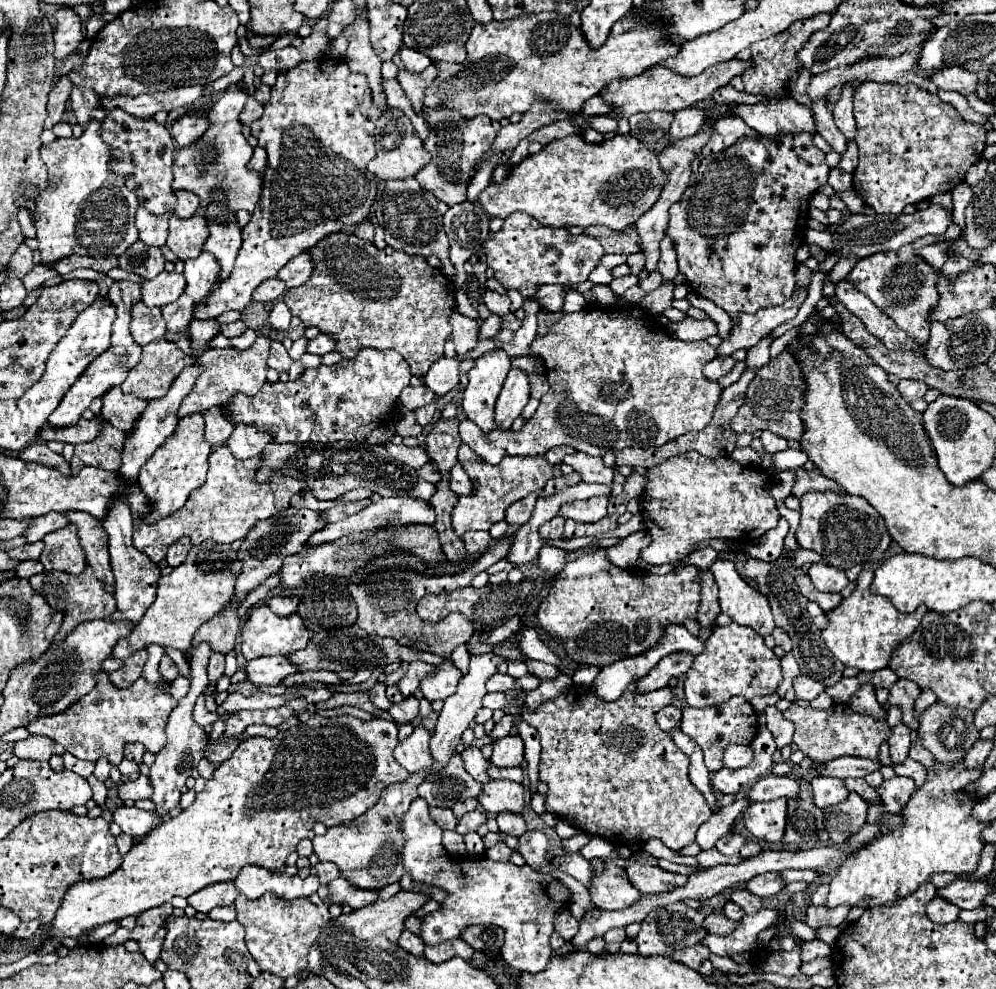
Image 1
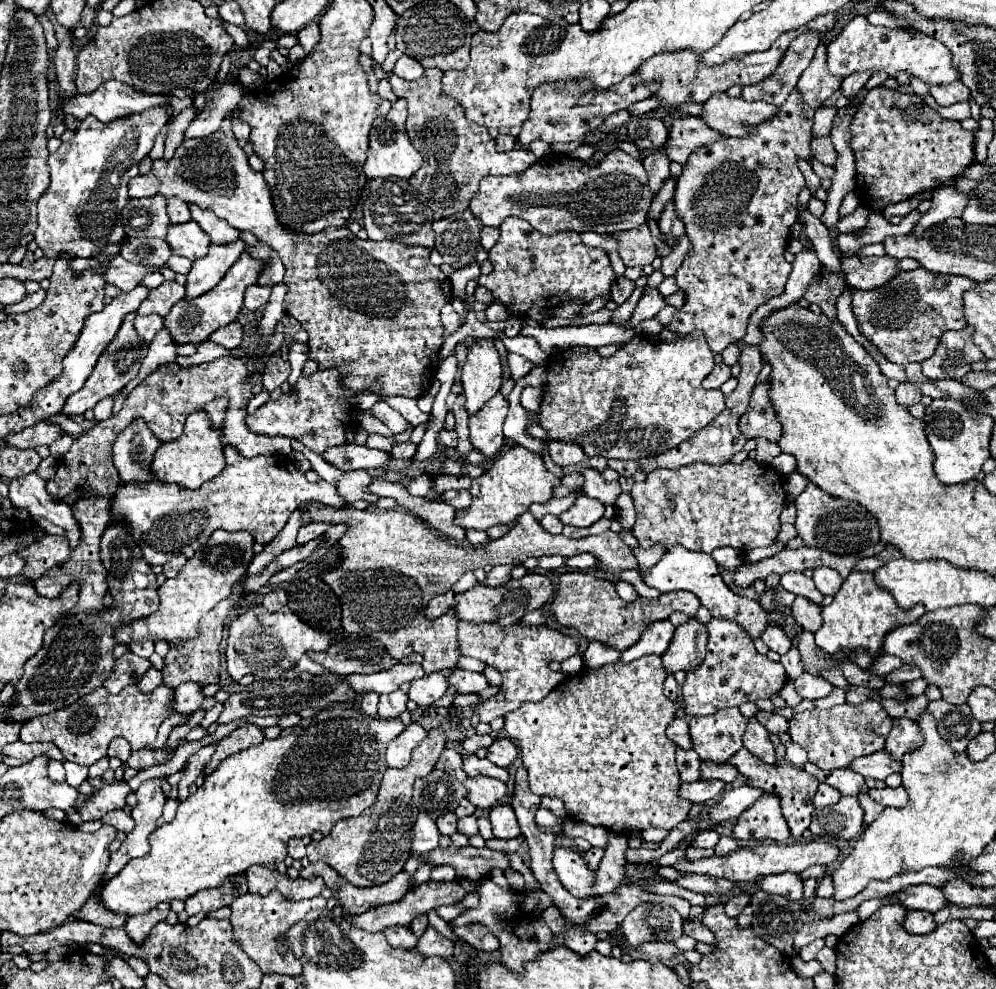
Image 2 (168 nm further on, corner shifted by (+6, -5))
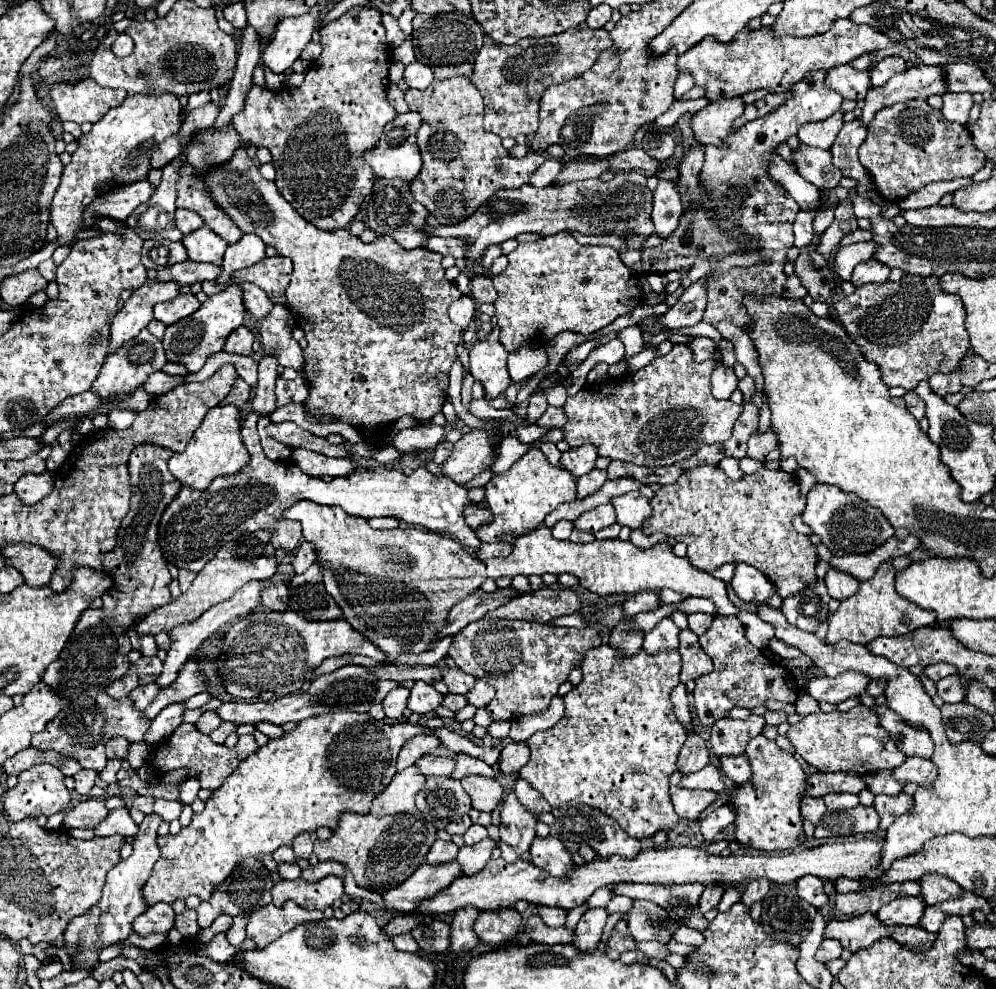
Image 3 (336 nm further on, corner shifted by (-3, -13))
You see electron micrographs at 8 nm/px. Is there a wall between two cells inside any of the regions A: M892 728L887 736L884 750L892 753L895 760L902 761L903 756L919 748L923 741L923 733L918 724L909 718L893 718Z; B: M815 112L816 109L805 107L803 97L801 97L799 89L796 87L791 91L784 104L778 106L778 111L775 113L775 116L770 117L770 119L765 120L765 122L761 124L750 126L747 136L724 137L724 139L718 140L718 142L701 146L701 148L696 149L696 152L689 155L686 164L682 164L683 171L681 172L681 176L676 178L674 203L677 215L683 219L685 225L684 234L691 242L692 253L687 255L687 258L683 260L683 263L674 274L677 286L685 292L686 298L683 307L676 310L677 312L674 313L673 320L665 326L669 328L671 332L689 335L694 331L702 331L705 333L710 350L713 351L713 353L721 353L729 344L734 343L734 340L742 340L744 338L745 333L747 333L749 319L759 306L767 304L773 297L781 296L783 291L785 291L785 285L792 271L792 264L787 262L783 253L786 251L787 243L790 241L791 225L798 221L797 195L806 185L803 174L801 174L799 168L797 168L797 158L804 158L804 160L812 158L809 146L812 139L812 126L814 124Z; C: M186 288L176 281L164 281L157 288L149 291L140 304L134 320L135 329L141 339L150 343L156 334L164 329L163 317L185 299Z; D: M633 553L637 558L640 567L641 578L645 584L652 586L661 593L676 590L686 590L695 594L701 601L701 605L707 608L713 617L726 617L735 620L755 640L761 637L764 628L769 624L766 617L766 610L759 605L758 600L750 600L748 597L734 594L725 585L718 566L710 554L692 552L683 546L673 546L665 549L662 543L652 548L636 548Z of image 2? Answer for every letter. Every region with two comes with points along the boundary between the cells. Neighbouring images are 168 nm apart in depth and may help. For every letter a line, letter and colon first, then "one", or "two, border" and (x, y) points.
A: one
B: one
C: two, border (136, 315), (157, 313), (162, 317)
D: two, border (666, 549), (654, 564), (640, 572)

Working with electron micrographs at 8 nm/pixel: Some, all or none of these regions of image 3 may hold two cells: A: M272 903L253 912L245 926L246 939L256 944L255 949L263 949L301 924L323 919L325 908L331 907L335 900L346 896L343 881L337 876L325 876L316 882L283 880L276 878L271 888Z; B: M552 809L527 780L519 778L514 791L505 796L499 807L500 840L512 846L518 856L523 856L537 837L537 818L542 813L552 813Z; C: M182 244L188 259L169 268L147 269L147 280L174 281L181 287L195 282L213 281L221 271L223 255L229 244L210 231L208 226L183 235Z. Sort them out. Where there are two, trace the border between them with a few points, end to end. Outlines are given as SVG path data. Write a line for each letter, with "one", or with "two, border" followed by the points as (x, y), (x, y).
A: two, border (272, 903), (279, 906), (287, 900), (291, 900), (306, 909), (320, 909), (322, 911)
B: two, border (513, 791), (517, 799), (536, 819)
C: two, border (188, 259), (216, 263), (220, 266)

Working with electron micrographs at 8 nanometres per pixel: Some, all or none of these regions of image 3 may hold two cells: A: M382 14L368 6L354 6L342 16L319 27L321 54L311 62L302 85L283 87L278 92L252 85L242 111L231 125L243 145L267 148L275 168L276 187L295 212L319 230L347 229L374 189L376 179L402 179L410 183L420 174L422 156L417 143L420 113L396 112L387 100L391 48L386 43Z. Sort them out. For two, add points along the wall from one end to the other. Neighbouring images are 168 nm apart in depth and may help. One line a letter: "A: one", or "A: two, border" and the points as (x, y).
A: two, border (398, 112), (384, 127), (374, 145), (362, 155), (376, 178)

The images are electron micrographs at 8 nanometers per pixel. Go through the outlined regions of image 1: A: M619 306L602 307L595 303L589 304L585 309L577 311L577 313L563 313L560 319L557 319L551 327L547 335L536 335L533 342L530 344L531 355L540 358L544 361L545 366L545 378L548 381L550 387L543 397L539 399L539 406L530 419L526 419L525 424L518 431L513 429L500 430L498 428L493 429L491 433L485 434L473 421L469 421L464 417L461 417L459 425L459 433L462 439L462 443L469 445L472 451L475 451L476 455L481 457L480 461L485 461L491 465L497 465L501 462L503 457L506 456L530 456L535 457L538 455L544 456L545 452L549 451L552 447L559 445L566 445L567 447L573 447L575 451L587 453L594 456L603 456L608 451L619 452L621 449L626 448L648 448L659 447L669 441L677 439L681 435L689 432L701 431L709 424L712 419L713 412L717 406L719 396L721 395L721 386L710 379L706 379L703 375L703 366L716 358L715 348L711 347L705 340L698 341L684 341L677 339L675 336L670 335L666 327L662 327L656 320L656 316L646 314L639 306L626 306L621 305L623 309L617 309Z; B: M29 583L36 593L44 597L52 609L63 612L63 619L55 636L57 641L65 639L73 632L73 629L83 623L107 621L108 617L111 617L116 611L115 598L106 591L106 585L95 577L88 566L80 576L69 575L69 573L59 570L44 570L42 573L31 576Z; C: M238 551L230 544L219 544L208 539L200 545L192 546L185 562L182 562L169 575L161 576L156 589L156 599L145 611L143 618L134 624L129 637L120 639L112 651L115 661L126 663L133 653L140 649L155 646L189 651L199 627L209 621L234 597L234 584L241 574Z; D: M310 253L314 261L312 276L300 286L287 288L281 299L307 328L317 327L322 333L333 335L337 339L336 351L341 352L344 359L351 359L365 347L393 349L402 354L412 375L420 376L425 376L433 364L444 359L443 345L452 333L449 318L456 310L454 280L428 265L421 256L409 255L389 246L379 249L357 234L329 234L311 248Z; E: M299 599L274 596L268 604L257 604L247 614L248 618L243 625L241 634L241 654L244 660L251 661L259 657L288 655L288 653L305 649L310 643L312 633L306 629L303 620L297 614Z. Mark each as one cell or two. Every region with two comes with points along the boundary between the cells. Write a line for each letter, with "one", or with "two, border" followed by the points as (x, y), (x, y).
A: one
B: one
C: one
D: one
E: two, border (268, 604), (268, 607), (279, 616), (296, 614)

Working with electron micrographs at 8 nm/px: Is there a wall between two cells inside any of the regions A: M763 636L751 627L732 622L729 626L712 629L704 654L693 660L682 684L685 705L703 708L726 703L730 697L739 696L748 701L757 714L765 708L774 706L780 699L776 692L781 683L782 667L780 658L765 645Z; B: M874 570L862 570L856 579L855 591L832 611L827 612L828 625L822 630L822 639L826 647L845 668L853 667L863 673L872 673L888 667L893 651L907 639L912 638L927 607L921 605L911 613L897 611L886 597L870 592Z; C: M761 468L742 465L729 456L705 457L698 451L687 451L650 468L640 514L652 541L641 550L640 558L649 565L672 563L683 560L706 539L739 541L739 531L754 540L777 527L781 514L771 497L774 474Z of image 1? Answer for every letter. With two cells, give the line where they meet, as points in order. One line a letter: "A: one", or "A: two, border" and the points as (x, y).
A: two, border (775, 692), (757, 695), (748, 701)
B: one
C: one

